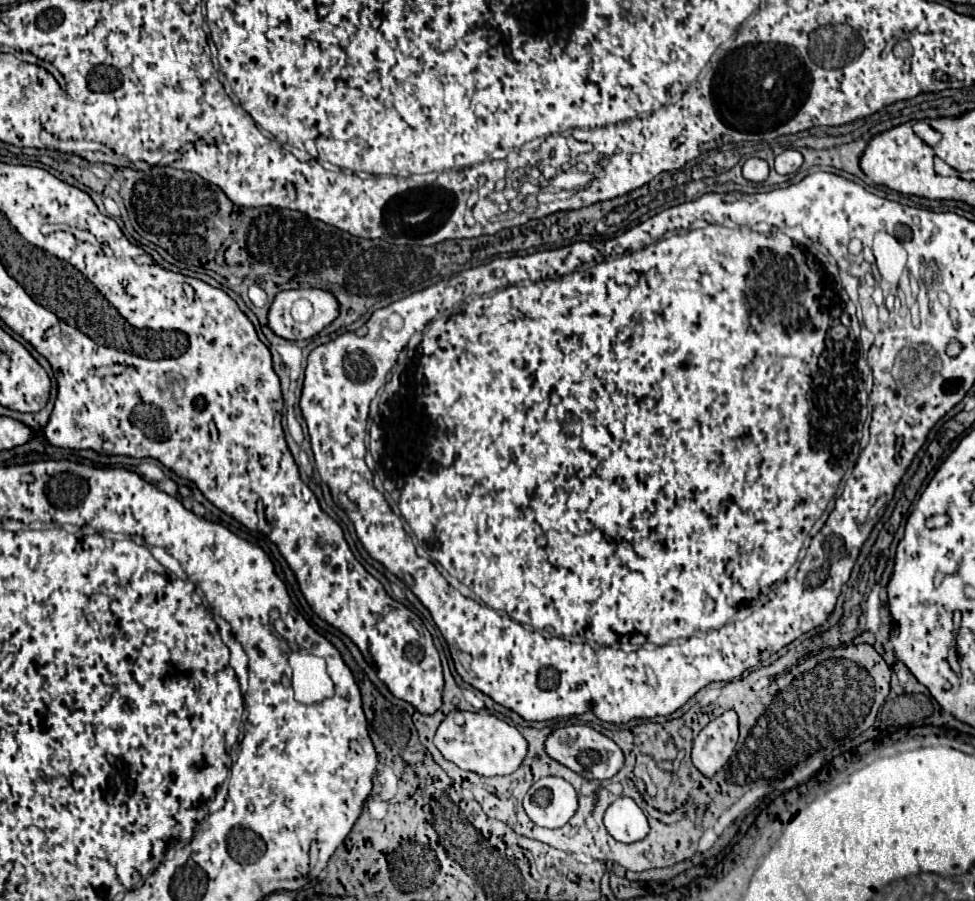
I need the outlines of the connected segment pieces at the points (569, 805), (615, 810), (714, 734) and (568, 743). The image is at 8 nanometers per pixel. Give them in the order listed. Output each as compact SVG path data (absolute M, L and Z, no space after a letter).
M542 777L536 781L526 797L524 811L528 817L548 829L558 829L566 825L578 809L578 795L574 787L560 777Z
M618 797L608 807L608 811L604 813L604 825L606 825L608 833L622 843L640 841L648 833L646 815L628 797Z
M724 711L720 717L710 721L694 739L692 763L694 767L712 777L730 759L734 745L738 741L738 715L734 711Z
M566 725L566 727L558 727L556 731L552 731L548 735L548 739L544 743L544 749L548 751L550 759L556 759L564 767L568 767L574 773L584 775L586 779L592 779L592 781L610 779L624 765L624 757L622 757L620 747L612 739L608 739L606 735L594 731L588 725Z

